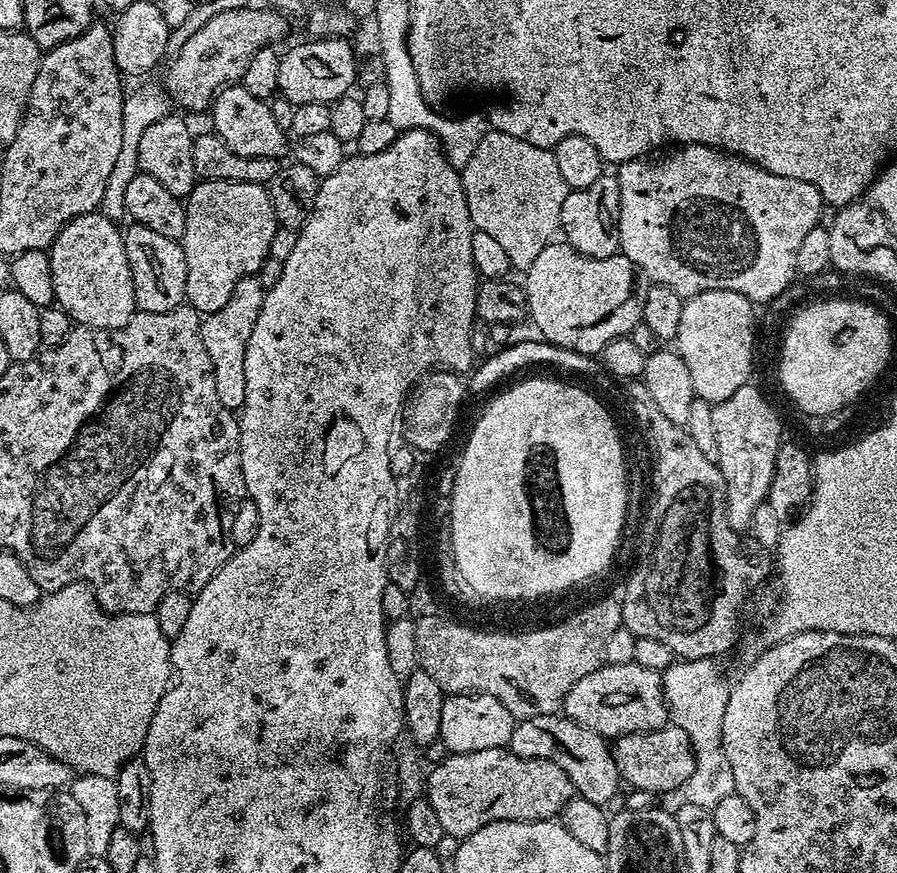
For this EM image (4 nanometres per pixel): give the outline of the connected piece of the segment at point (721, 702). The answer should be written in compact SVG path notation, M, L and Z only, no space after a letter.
M714 658L676 660L661 675L669 719L675 727L686 730L695 750L694 772L684 783L682 798L687 804L703 808L713 808L735 793L733 770L722 746L723 715L731 685L717 664Z

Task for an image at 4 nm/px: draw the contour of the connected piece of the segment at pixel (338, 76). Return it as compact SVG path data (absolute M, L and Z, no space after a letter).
M330 36L327 38L308 38L305 44L296 44L287 53L281 55L280 65L278 66L278 92L285 96L292 105L298 105L302 102L322 102L331 105L332 101L337 100L339 96L349 95L352 83L356 80L356 52L348 45L347 39L339 36Z

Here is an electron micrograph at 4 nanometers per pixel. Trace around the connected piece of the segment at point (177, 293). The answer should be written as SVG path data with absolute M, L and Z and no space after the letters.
M129 223L129 228L123 229L124 245L126 246L126 262L130 262L130 274L134 282L134 298L137 309L141 312L153 312L162 314L166 310L174 310L182 303L185 303L186 294L186 254L181 241L174 238L166 238L156 231L150 230L150 226Z

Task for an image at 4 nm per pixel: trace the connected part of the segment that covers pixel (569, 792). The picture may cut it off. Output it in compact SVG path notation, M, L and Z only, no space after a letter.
M508 748L494 750L474 750L473 752L458 752L445 755L441 764L432 768L432 773L426 776L426 800L440 823L444 832L449 832L455 838L463 838L474 834L482 826L495 820L551 820L563 813L566 802L577 795L574 782L554 762L538 758L522 758Z

